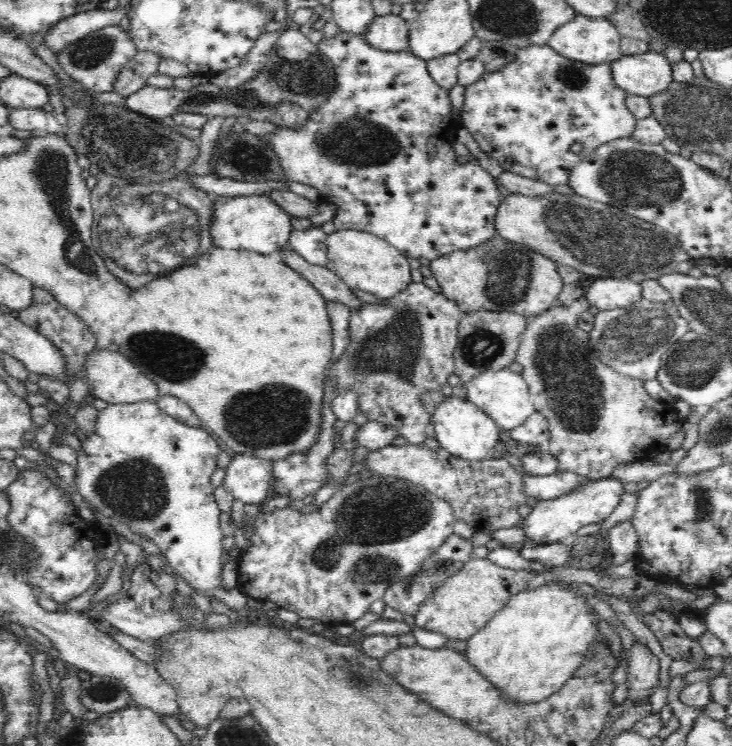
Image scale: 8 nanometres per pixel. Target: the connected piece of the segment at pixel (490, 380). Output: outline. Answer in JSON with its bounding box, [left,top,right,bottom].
[467,368,535,431]

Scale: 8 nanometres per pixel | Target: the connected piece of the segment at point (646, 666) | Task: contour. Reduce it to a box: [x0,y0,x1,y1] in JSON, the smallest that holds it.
[625,639,659,705]

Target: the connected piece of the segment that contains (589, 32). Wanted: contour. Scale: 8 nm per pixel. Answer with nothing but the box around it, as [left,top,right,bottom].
[550,14,622,65]

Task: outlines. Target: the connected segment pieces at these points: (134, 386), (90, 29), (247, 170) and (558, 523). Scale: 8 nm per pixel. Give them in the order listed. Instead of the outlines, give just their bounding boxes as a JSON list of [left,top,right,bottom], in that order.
[[83,350,160,404],[43,4,130,57],[210,130,285,182],[520,476,625,545]]

